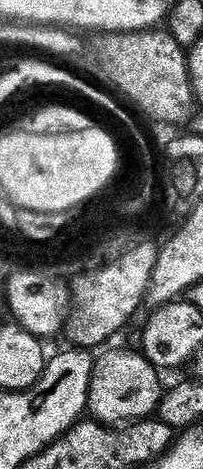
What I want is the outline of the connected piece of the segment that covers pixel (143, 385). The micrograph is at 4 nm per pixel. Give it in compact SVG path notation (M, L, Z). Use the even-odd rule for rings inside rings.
M113 350L94 361L88 413L96 421L132 424L152 419L158 413L163 397L162 375L144 353L134 350Z

